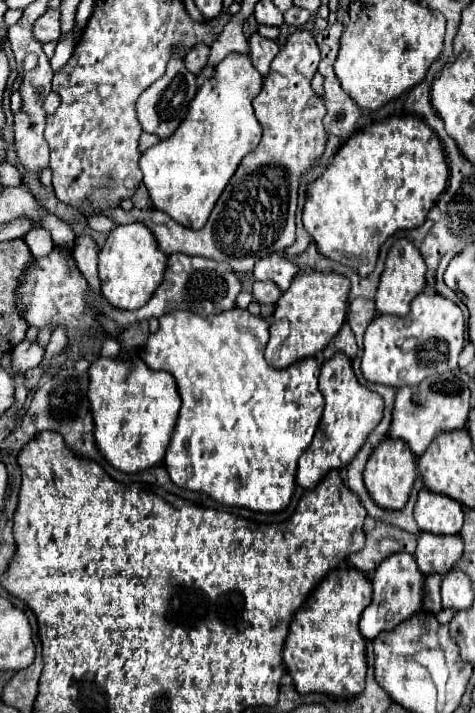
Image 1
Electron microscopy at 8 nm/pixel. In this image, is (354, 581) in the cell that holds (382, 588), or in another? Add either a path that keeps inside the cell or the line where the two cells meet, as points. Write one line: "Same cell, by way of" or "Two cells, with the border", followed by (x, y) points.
Two cells, with the border (365, 640), (359, 631), (359, 621), (363, 611), (371, 604), (372, 583), (370, 582), (370, 577)

